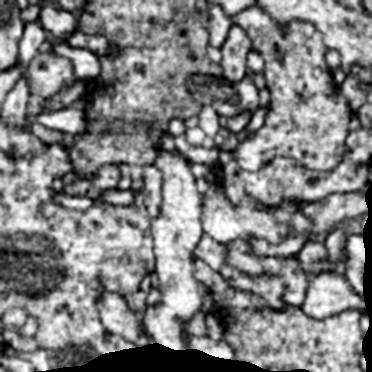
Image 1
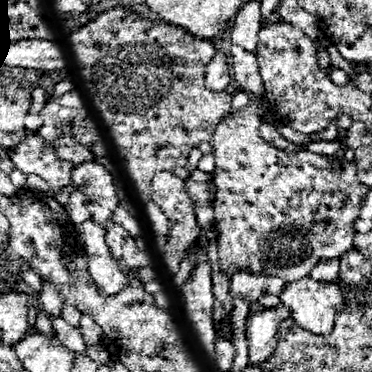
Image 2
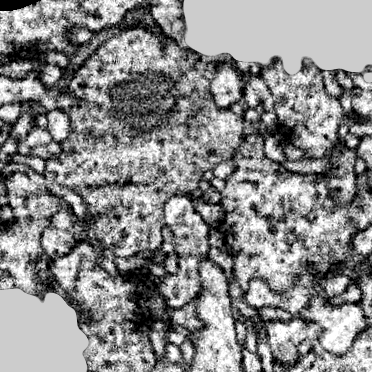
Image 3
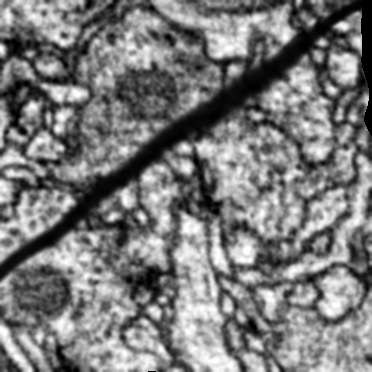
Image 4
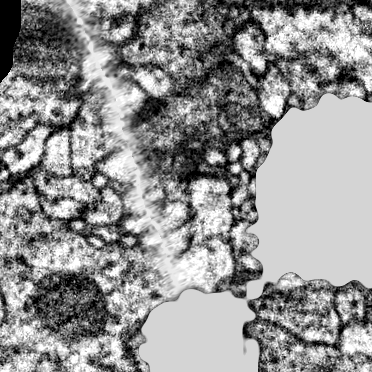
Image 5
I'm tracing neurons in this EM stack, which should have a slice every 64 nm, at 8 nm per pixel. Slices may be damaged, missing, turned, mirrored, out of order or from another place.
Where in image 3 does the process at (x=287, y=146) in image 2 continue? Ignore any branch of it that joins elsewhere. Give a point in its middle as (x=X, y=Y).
(x=273, y=150)

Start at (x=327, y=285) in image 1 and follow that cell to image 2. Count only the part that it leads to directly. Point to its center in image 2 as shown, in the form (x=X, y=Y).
(x=316, y=304)

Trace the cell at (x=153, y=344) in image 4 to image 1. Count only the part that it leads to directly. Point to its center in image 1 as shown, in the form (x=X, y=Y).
(x=119, y=321)

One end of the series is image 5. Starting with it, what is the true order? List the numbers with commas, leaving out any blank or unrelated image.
5, 1, 4, 3, 2

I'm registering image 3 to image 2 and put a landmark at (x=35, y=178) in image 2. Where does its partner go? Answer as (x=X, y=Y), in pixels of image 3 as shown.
(x=11, y=212)

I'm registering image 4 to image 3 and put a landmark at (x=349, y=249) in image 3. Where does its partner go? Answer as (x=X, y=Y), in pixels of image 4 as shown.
(x=328, y=207)

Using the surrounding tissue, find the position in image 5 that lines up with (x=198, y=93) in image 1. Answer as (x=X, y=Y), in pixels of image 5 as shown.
(x=237, y=126)

